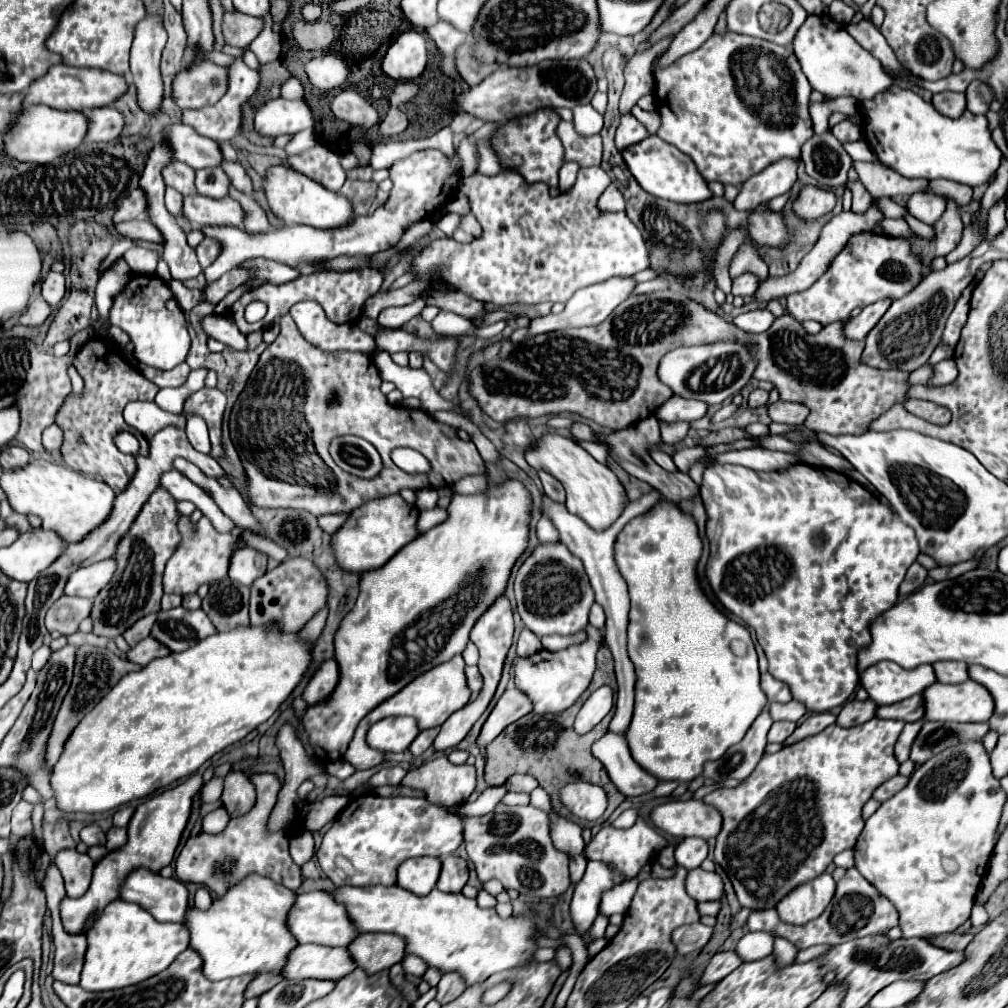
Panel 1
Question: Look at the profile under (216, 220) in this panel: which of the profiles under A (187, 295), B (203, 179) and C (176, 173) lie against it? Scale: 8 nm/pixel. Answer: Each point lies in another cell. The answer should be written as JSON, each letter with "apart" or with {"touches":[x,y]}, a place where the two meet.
{"A":"apart","B":{"touches":[211,197]},"C":{"touches":[190,195]}}

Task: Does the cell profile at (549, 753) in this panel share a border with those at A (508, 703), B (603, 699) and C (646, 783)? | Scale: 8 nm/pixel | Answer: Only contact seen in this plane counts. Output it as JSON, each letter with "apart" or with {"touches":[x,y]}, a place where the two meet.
{"A":{"touches":[505,729]},"B":{"touches":[575,729]},"C":{"touches":[604,766]}}

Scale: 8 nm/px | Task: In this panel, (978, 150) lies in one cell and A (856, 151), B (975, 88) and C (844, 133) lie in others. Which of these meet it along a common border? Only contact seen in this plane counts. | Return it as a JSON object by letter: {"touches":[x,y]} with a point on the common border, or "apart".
{"A":{"touches":[871,148]},"B":{"touches":[976,113]},"C":{"touches":[862,132]}}

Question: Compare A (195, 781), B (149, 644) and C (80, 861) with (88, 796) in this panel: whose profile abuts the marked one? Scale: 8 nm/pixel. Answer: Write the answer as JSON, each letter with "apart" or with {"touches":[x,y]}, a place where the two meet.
{"A":{"touches":[160,790]},"B":{"touches":[157,658]},"C":"apart"}

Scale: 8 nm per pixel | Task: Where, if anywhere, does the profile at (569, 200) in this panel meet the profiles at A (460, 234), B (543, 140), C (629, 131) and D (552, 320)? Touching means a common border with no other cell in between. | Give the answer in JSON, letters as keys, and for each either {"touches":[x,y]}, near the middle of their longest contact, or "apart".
{"A":{"touches":[474,238]},"B":{"touches":[526,178]},"C":"apart","D":{"touches":[598,282]}}

